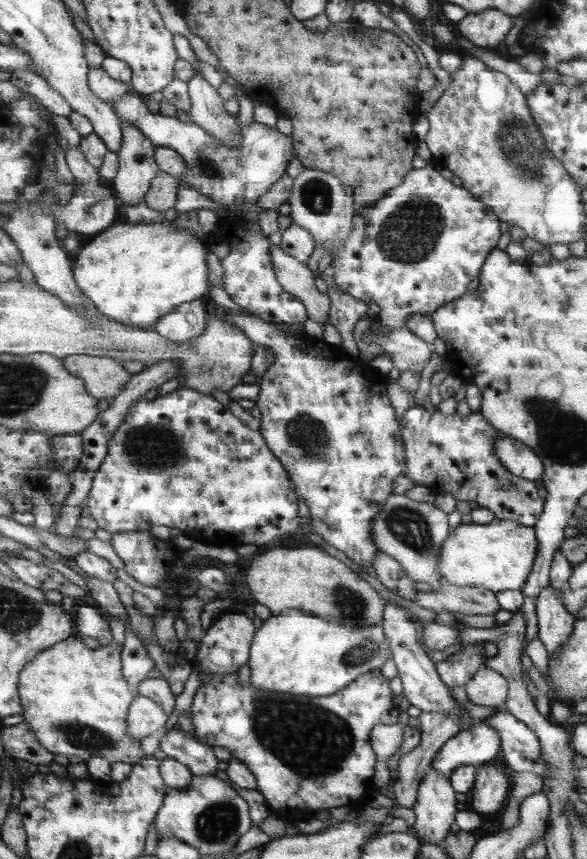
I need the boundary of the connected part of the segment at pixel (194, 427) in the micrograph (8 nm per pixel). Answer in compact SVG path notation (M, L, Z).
M178 386L172 393L131 404L125 420L109 440L109 454L94 478L88 513L98 528L111 535L151 530L153 526L178 528L203 544L259 544L268 548L273 540L295 533L301 524L299 496L286 466L271 451L260 430L251 430L233 416L213 395Z

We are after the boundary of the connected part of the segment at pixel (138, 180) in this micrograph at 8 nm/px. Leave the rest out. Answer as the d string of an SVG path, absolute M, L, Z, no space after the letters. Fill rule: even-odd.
M122 120L124 141L120 156L118 175L112 180L115 195L123 204L145 204L147 193L151 190L153 181L161 168L155 158L158 146L148 136L145 136L134 124Z

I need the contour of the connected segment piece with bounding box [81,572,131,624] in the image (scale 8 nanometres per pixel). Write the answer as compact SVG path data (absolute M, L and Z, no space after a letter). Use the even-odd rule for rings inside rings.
M83 572L81 578L90 589L90 596L96 601L97 606L103 612L108 612L114 618L119 618L131 624L129 621L129 612L125 610L118 590L111 583L103 580L99 581L99 579L91 577L85 574L85 572Z

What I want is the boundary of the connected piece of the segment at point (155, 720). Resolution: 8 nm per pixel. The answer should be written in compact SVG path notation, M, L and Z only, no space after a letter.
M141 694L136 695L134 704L131 704L128 725L134 739L142 739L151 732L165 728L169 716L163 712L158 702Z

